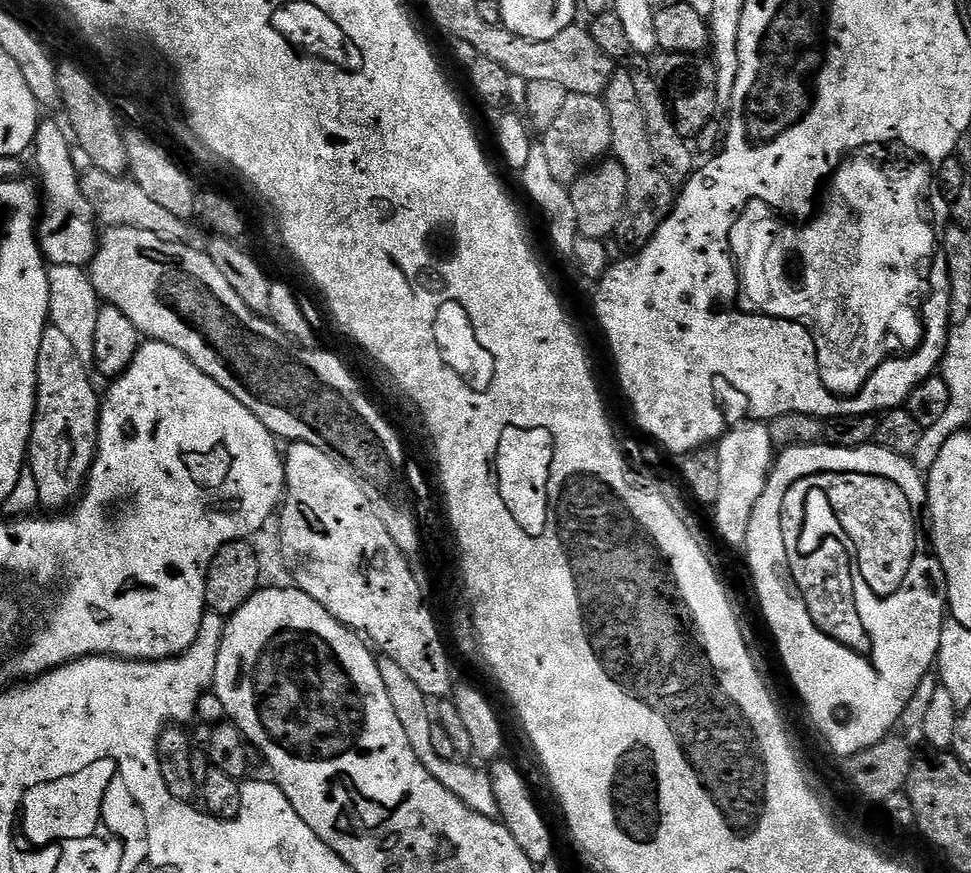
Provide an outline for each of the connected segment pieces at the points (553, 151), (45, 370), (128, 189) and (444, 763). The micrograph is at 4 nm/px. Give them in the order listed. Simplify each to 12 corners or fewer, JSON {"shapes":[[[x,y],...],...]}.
{"shapes":[[[570,94],[543,129],[557,180],[577,180],[609,155],[601,97]],[[51,326],[36,367],[27,463],[40,503],[81,495],[101,397],[70,338]],[[83,173],[80,189],[108,228],[187,241],[189,221],[127,175]],[[389,656],[378,663],[414,754],[478,814],[499,817],[491,775],[436,749],[429,697]]]}

